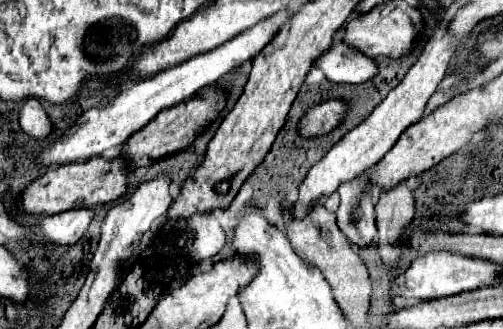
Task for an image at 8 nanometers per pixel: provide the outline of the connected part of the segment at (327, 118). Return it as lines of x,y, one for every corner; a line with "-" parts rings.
342,100
322,102
306,112
306,116
300,122
300,134
302,136
318,136
318,134
330,132
332,128
338,126
344,112
346,112
346,104

